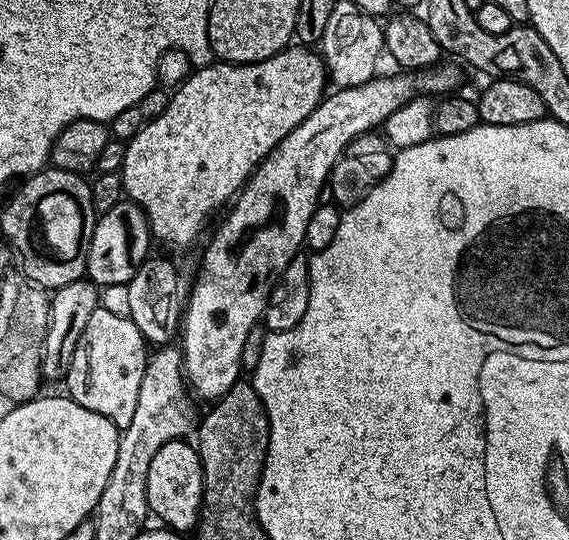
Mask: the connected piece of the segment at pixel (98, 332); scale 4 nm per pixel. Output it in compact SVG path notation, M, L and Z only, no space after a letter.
M102 306L96 307L94 313L90 313L90 321L86 321L78 337L78 345L72 351L66 376L67 394L78 405L94 413L102 413L102 417L123 429L130 425L134 417L138 389L142 389L142 377L146 373L149 358L149 344L132 319L127 315L110 313Z

